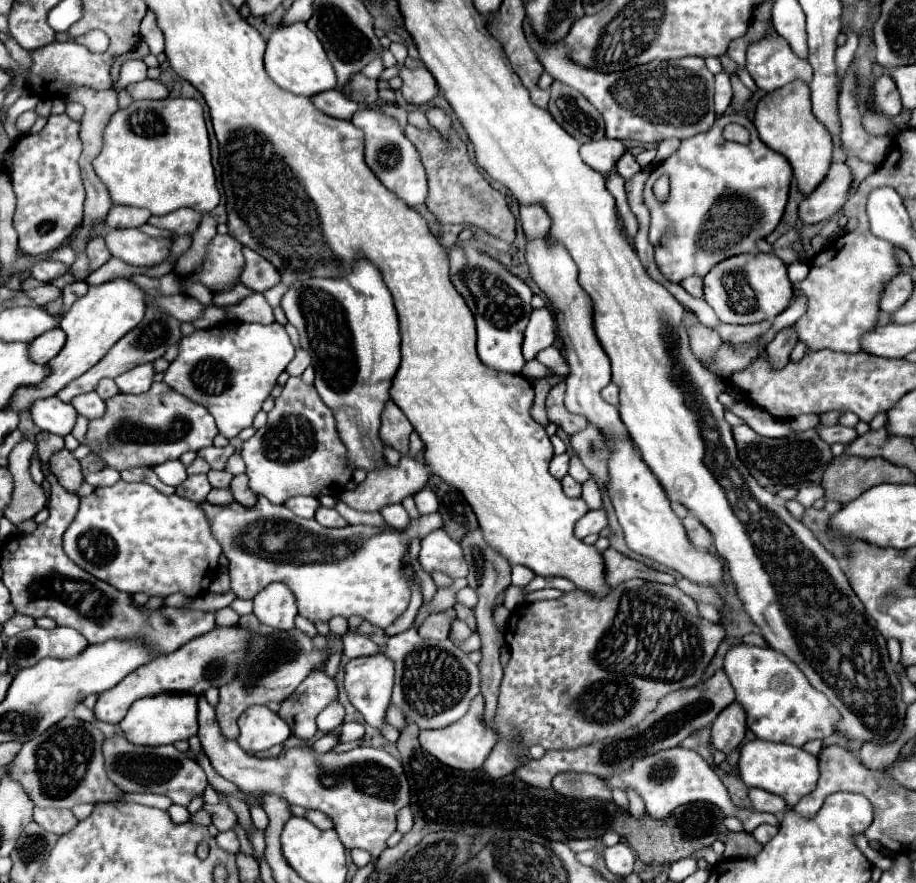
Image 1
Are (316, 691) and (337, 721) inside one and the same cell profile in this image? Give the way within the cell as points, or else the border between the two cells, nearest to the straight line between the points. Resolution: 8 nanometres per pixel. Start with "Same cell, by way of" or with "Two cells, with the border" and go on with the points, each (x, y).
Two cells, with the border (318, 730), (316, 720), (319, 716), (319, 713), (321, 713), (321, 711), (327, 705), (329, 705), (329, 703), (334, 702), (334, 700), (337, 698)

